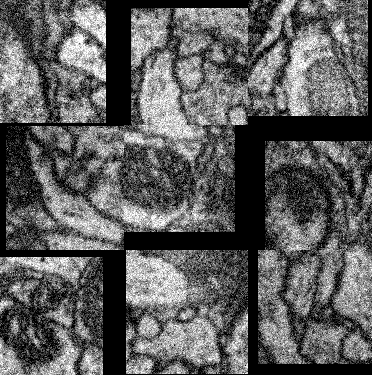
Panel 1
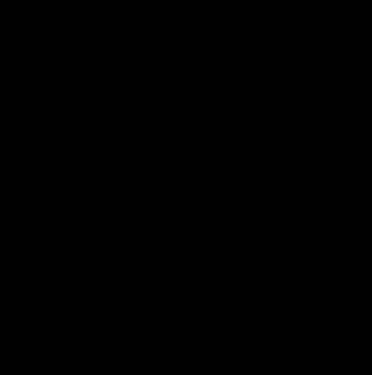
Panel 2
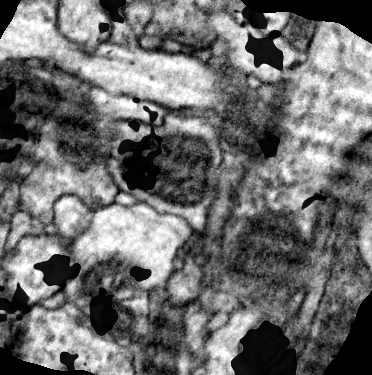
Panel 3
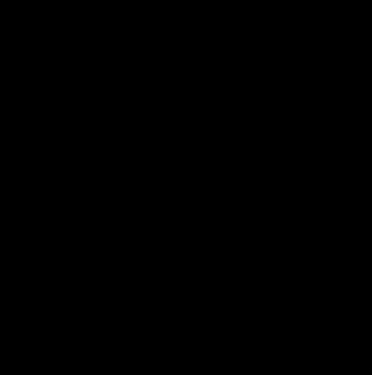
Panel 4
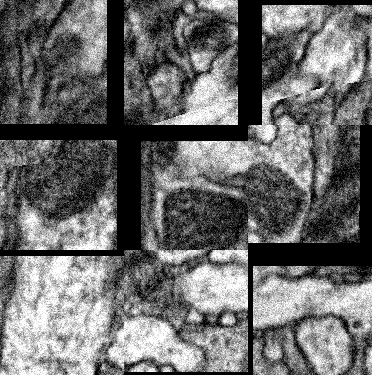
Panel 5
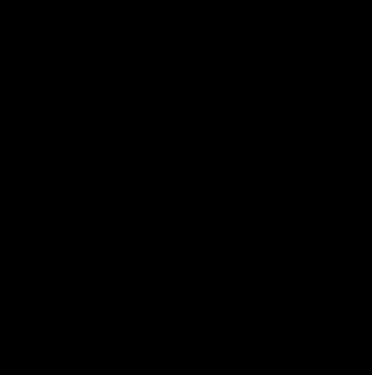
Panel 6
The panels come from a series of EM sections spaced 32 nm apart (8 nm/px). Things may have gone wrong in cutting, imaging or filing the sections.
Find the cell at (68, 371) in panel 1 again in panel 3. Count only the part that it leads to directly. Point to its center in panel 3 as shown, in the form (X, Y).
(124, 250)

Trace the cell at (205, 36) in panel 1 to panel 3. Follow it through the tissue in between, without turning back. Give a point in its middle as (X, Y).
(122, 34)

